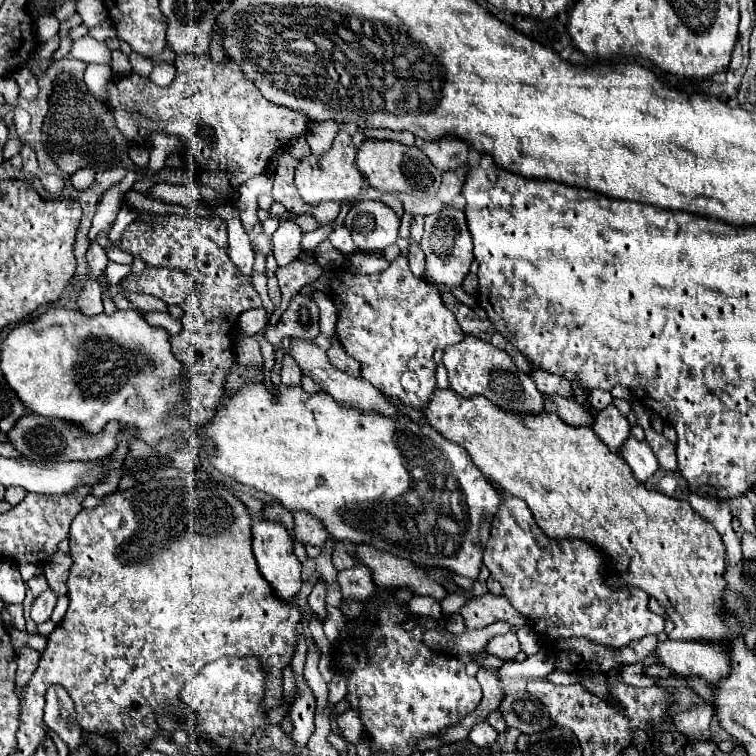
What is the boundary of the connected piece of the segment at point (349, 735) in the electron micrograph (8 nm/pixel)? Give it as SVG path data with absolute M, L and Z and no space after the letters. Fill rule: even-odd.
M348 710L348 712L342 712L338 716L338 726L346 738L346 742L350 742L352 746L358 744L360 736L362 736L362 722L360 722L360 716L358 716L358 710Z

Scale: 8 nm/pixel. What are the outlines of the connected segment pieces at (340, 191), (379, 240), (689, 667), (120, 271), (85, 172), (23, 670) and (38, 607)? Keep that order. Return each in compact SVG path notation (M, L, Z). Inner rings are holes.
M338 132L334 138L332 148L316 158L314 154L302 158L296 166L296 188L306 204L320 204L324 200L342 202L346 198L354 198L362 190L362 176L356 168L356 146L352 142L352 136L346 132Z
M362 200L348 210L344 226L358 250L384 250L396 242L400 218L384 202Z
M664 640L658 642L654 656L660 666L670 668L674 674L694 674L712 684L722 680L730 670L728 646L724 644Z
M109 260L105 270L108 285L118 284L124 277L129 275L130 272L131 265L118 264Z
M83 168L75 172L70 179L73 186L77 190L83 191L93 183L94 178L95 178L95 171L93 169Z
M28 646L18 650L18 654L16 654L16 664L18 664L16 686L18 688L24 688L24 684L30 680L30 676L34 674L34 668L38 666L38 660L40 660L40 652L36 652Z
M54 590L42 592L42 594L34 600L34 606L32 606L32 620L34 620L36 624L50 620L52 610L54 610L54 606L56 606L56 600L58 600L58 596L54 594Z

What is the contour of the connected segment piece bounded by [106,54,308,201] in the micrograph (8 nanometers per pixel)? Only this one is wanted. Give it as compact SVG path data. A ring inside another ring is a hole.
M208 54L178 56L176 78L168 88L160 88L150 78L142 78L134 72L124 78L110 80L106 104L116 118L118 130L122 130L122 134L134 144L144 144L152 132L168 132L178 136L182 140L182 146L188 150L186 154L193 157L190 158L193 174L190 180L196 182L197 179L201 184L208 184L223 201L230 198L232 191L237 191L246 180L264 172L266 162L272 158L272 152L276 152L278 148L286 148L286 142L306 134L308 128L308 118L302 112L294 112L266 100L256 88L252 88L252 82L244 80L242 72L234 68L232 60L212 64Z

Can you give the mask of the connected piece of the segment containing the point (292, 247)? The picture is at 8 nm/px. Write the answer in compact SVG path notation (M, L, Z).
M282 220L278 230L272 236L272 244L274 244L274 258L278 262L278 266L286 266L294 260L298 260L302 248L300 248L300 240L302 240L302 230L294 220Z

